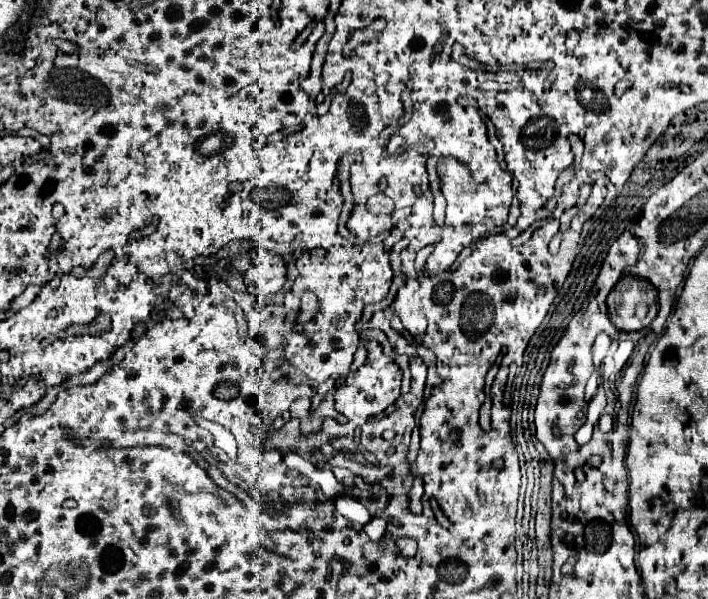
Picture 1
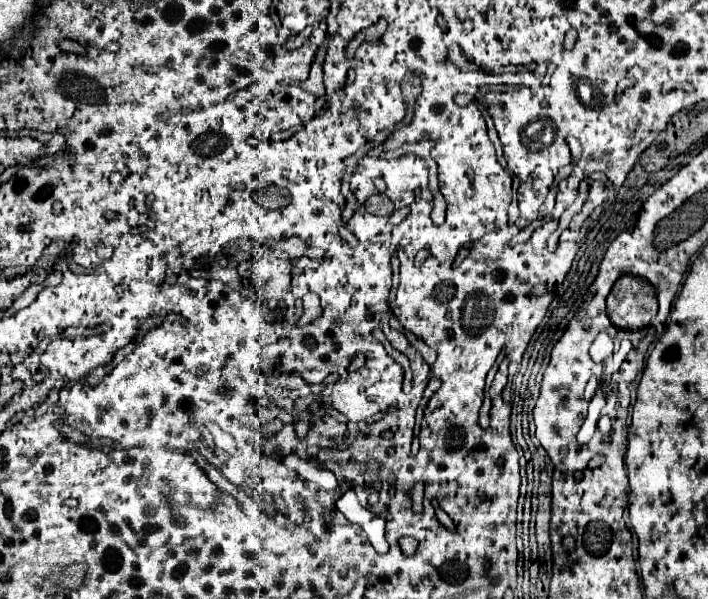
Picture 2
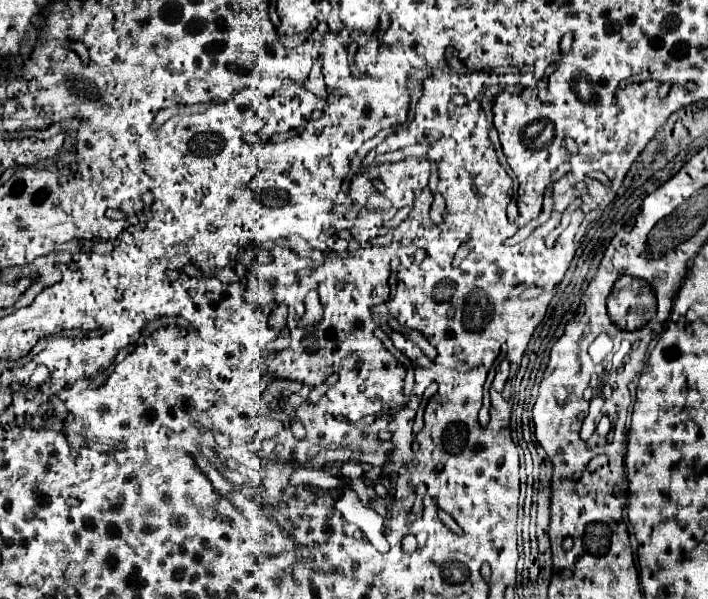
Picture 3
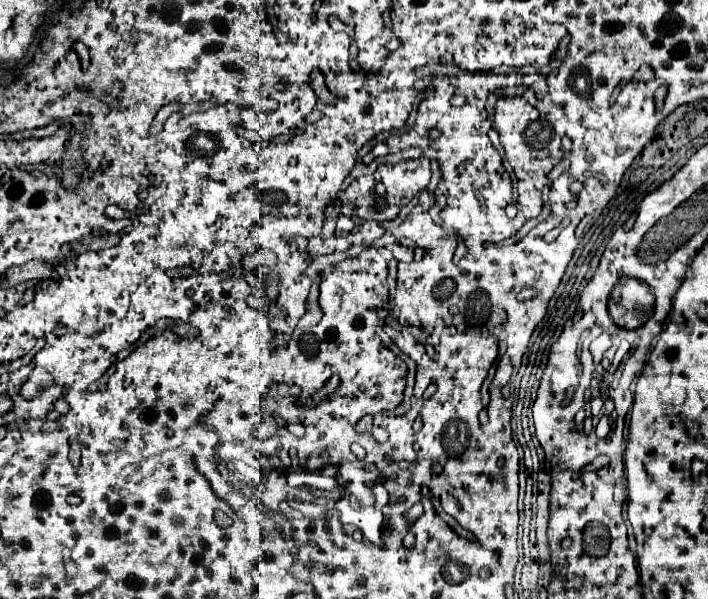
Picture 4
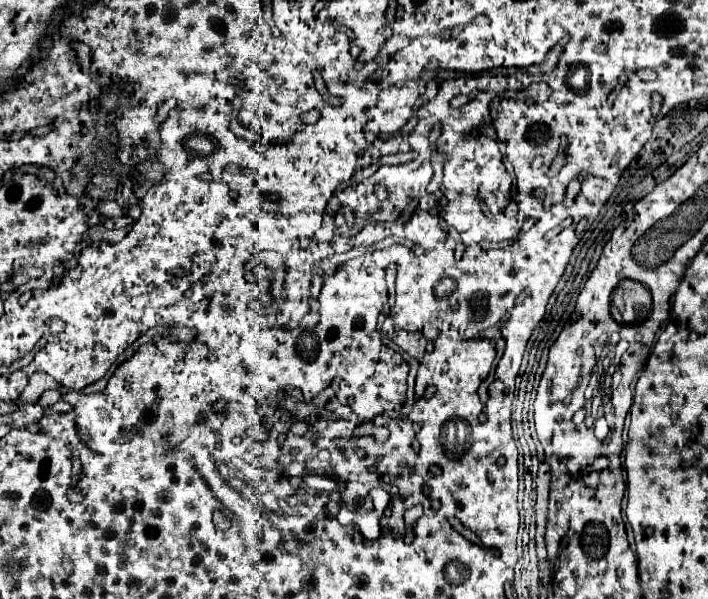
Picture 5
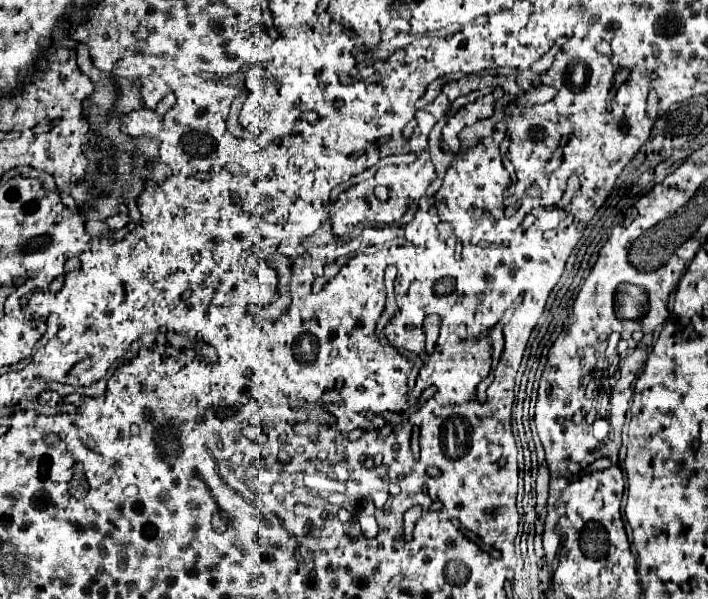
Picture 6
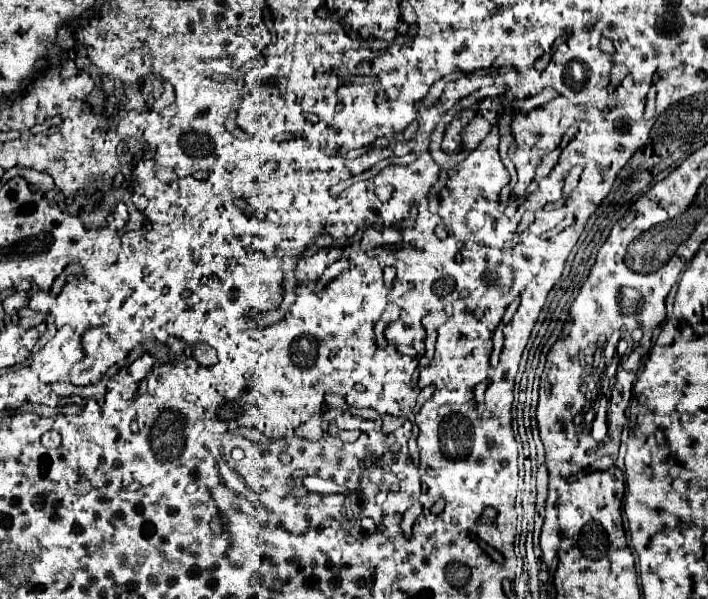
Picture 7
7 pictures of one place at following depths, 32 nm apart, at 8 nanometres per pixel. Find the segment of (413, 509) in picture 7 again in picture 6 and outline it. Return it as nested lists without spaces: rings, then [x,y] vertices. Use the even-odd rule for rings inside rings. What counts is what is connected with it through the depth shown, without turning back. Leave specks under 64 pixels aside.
[[[413,506],[407,510],[403,517],[404,539],[410,541],[413,538],[413,529],[415,523],[422,515],[421,506]]]

